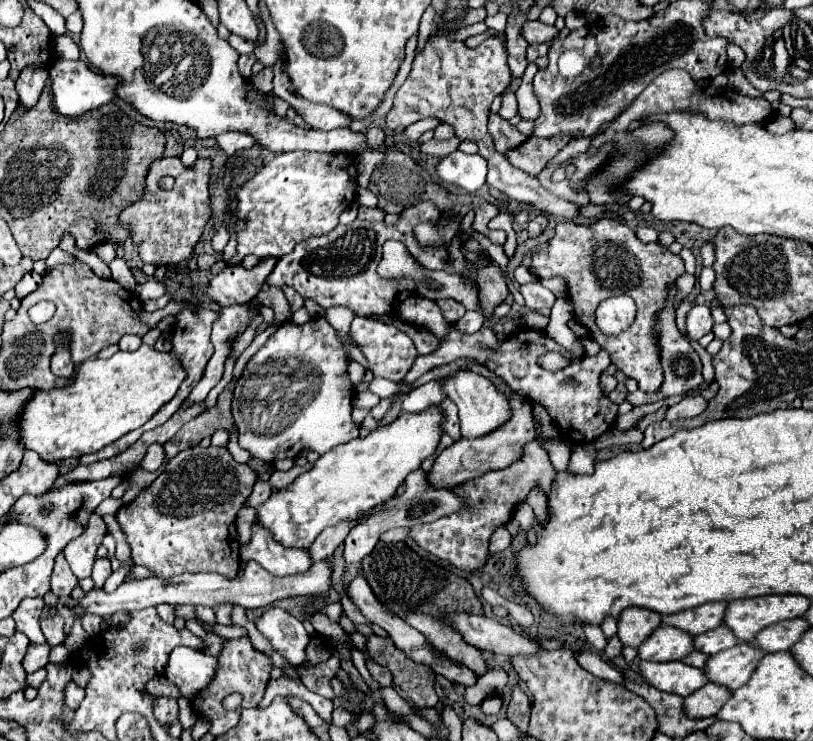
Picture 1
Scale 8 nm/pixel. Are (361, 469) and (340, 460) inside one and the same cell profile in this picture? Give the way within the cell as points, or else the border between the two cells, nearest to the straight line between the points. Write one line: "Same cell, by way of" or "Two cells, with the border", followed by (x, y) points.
Same cell, by way of (351, 463)

